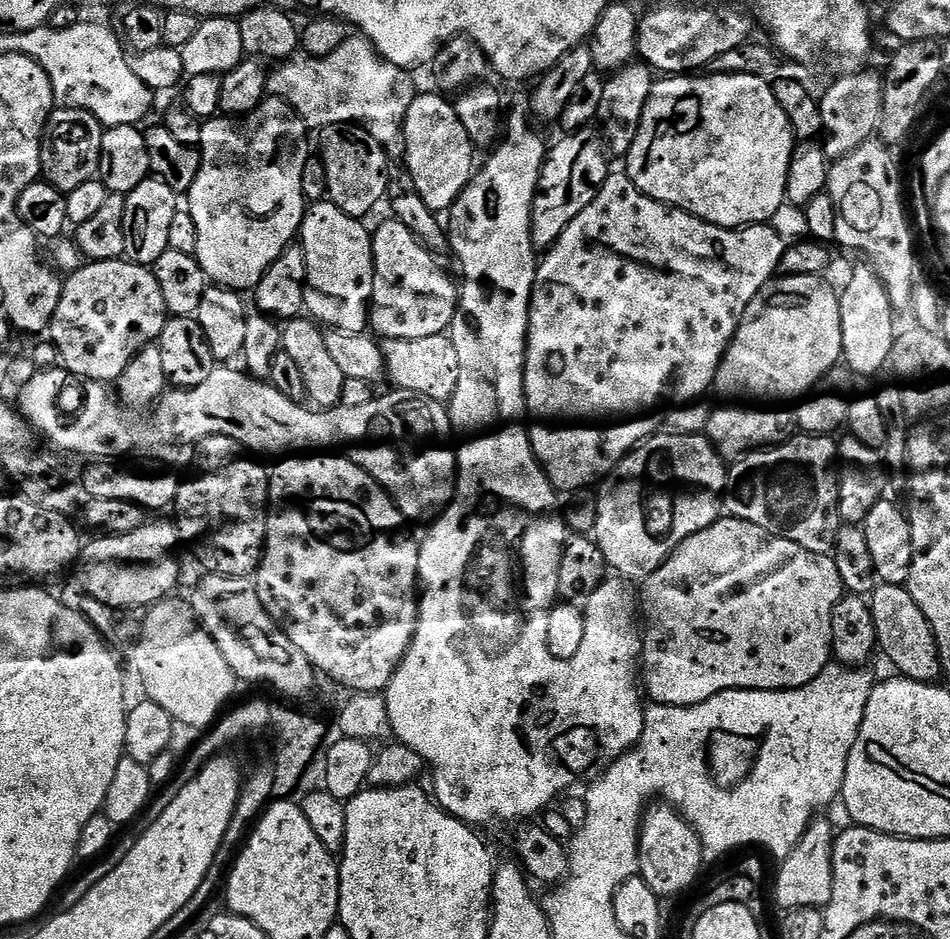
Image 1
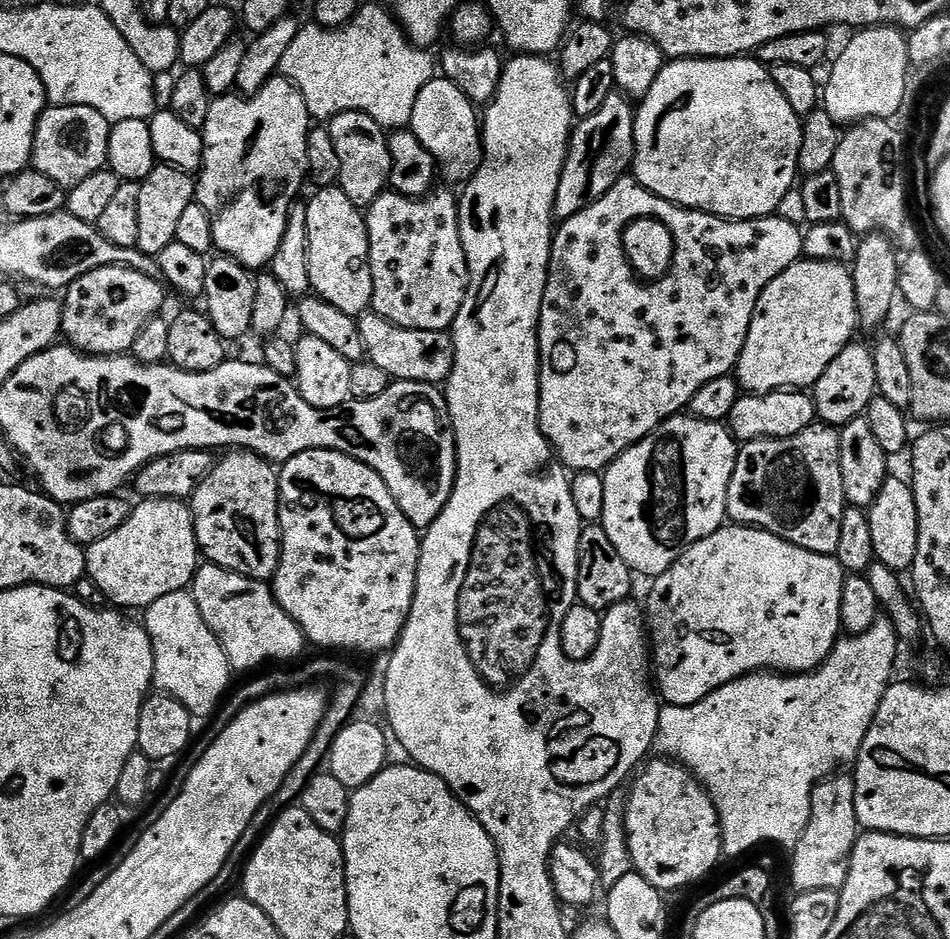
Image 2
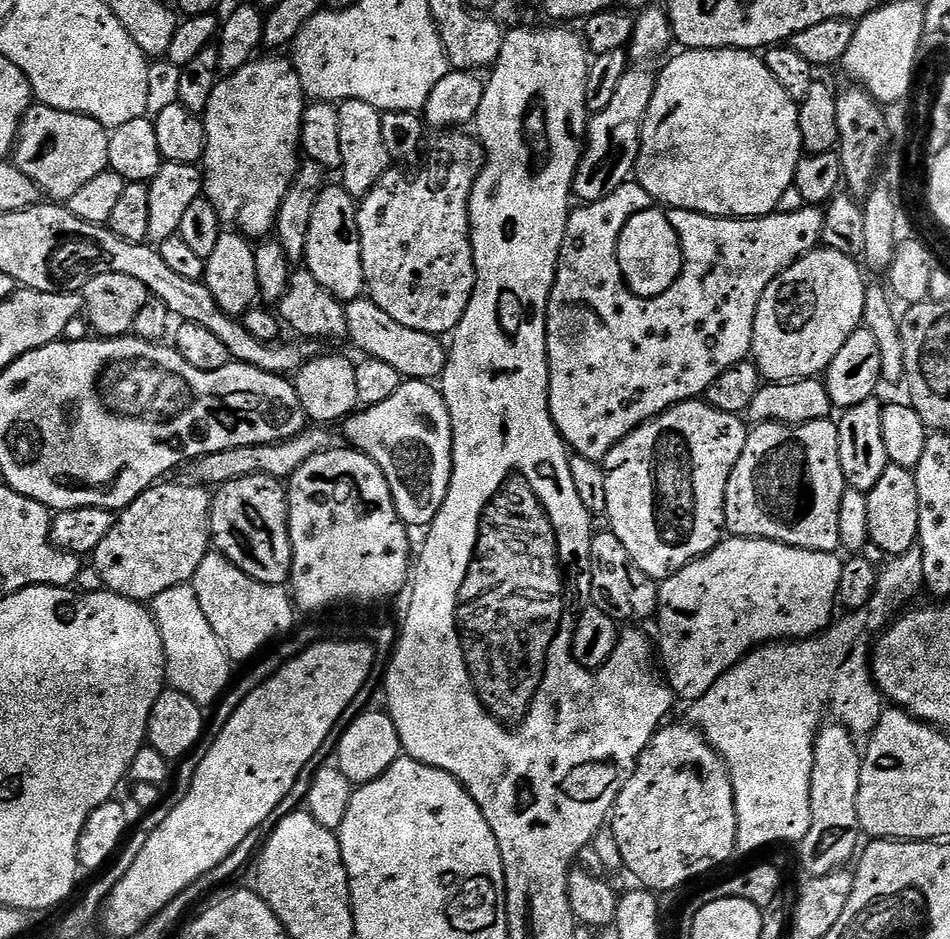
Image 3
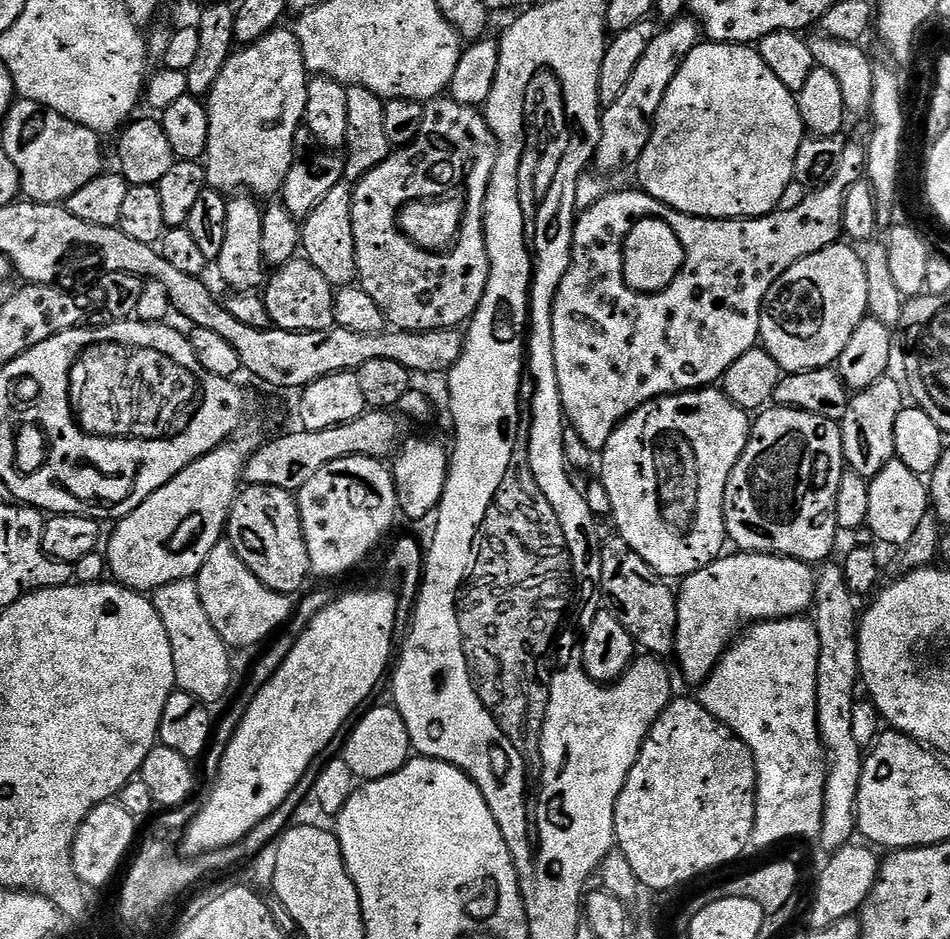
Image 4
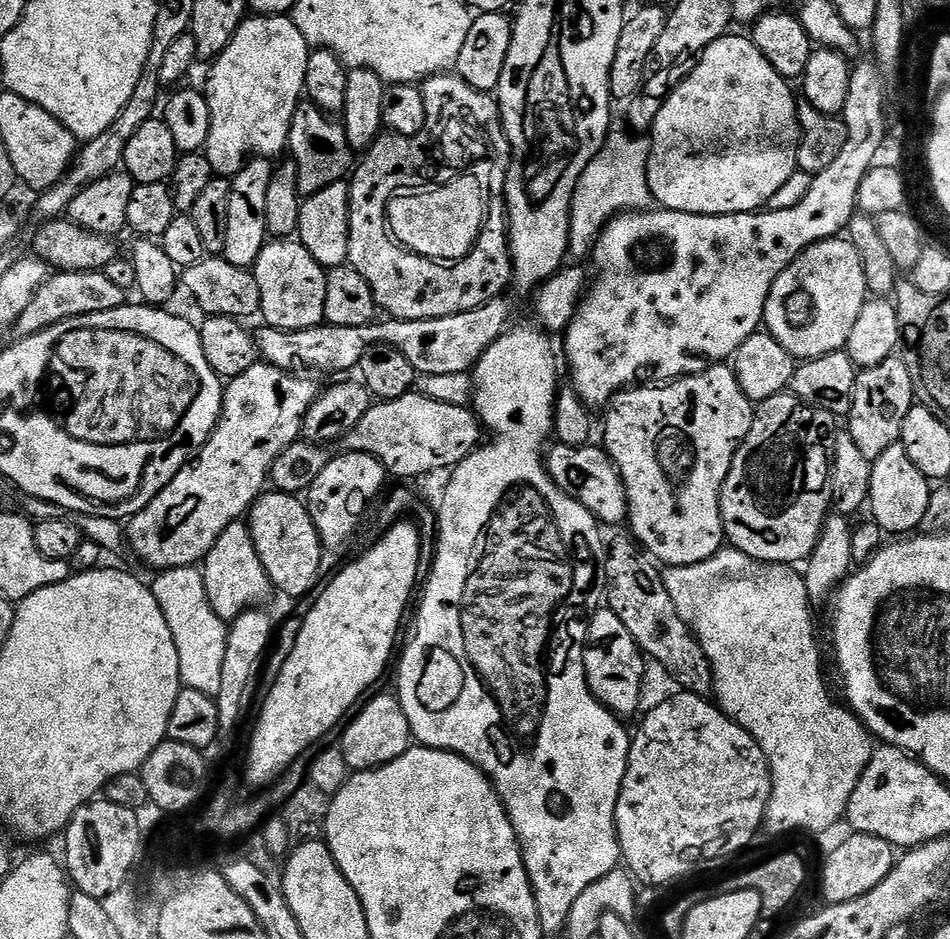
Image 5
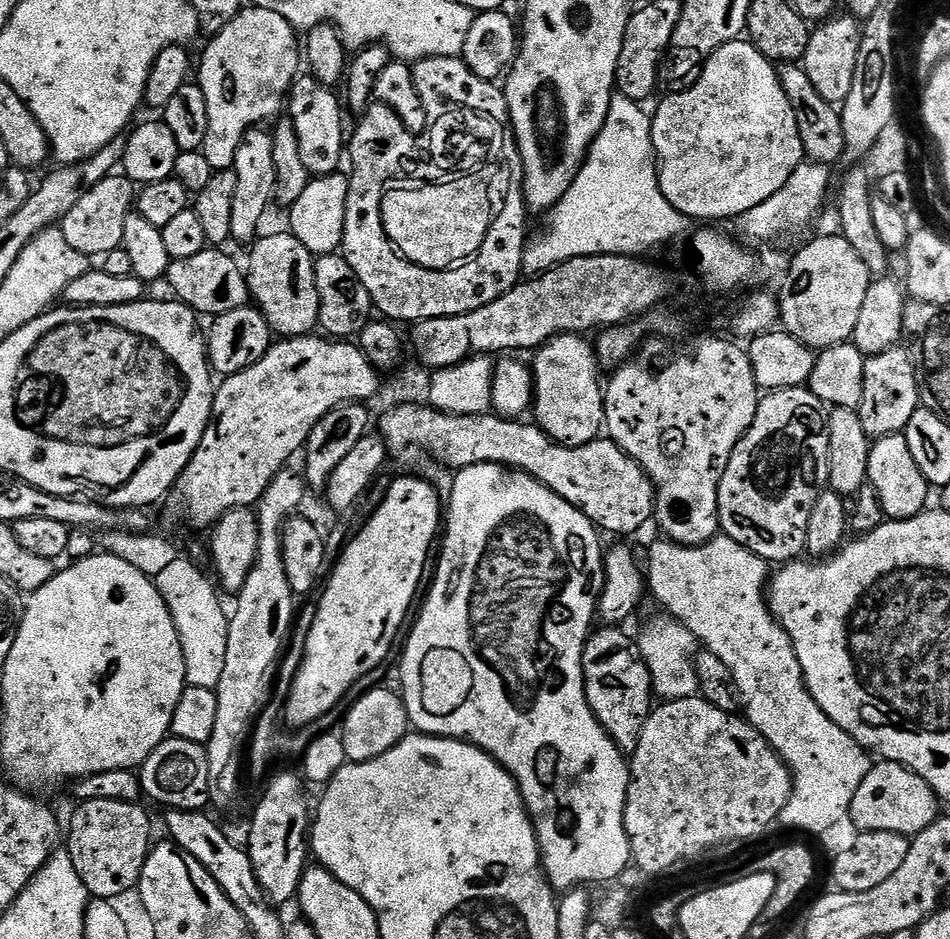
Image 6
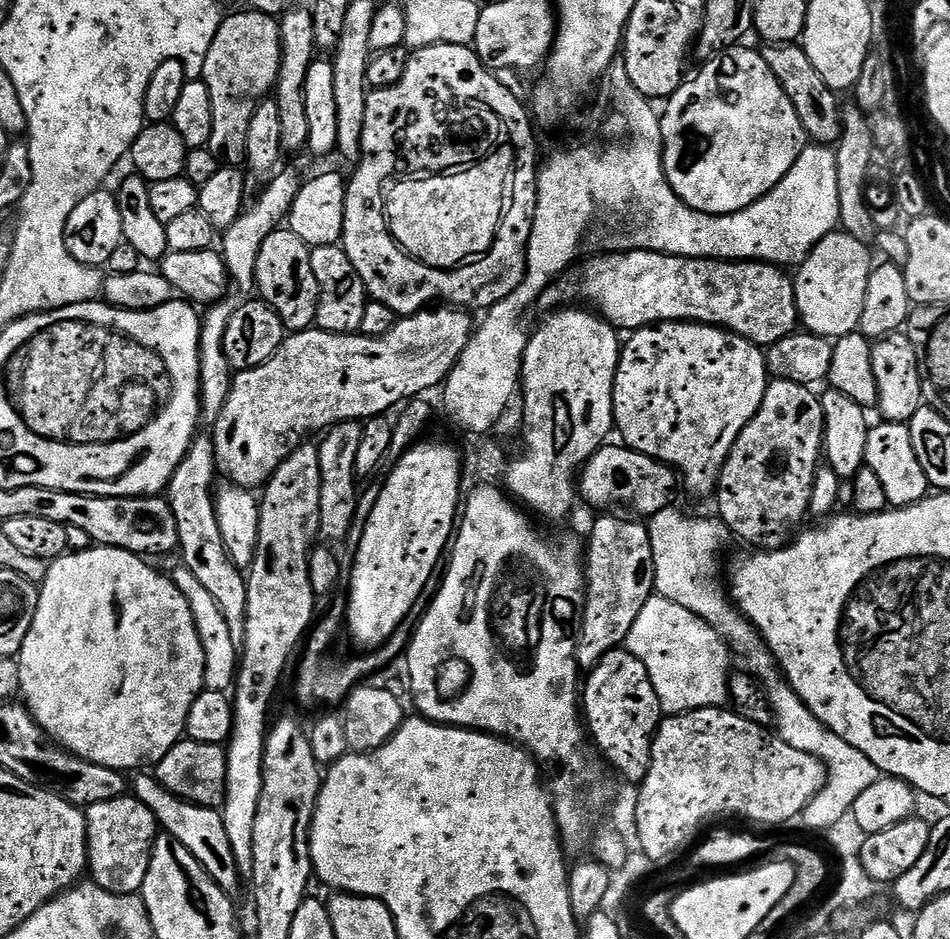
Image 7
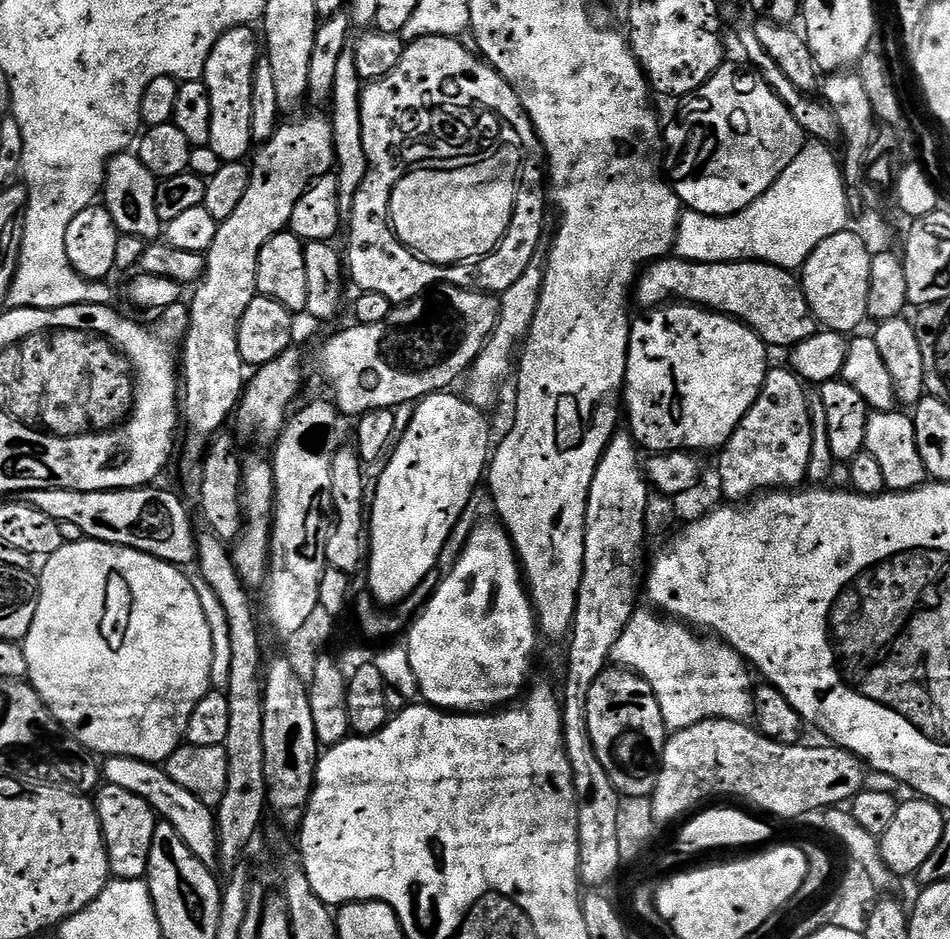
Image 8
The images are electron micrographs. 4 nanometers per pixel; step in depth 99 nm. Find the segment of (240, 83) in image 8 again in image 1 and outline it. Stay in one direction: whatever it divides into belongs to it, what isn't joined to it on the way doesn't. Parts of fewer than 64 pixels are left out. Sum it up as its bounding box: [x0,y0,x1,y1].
[186,98,310,290]

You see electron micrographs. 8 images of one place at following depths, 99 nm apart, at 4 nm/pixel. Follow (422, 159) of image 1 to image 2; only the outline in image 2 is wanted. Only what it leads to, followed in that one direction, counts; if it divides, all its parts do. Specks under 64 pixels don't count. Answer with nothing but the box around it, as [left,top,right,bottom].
[410,78,484,186]

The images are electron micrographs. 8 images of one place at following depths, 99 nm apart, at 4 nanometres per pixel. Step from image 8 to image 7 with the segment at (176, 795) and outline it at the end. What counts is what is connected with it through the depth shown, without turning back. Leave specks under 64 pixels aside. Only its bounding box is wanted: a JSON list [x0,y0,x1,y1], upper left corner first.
[130,774,242,893]

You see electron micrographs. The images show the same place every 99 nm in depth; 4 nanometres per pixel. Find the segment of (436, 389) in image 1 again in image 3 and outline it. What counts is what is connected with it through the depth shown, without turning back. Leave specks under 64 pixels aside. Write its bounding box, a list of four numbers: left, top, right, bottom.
[344,298,448,381]

